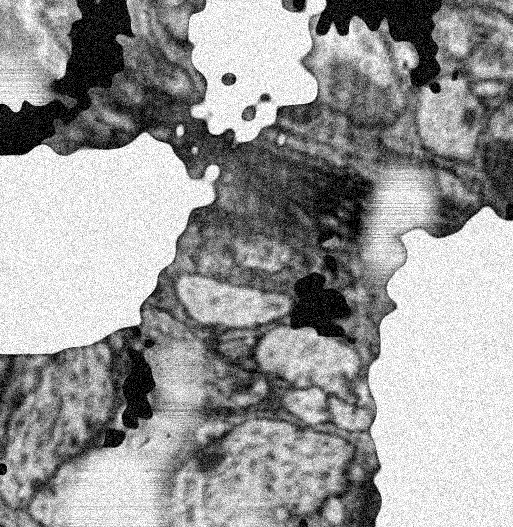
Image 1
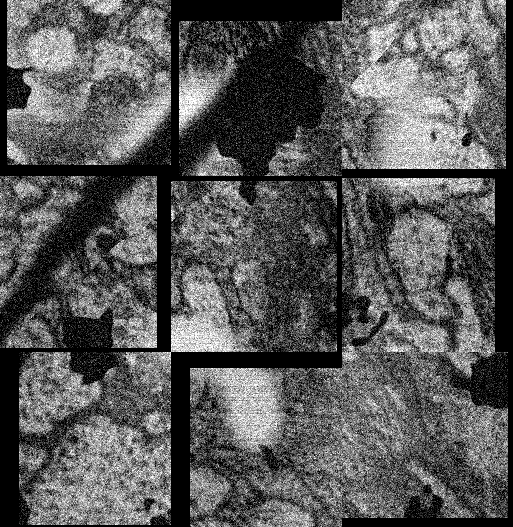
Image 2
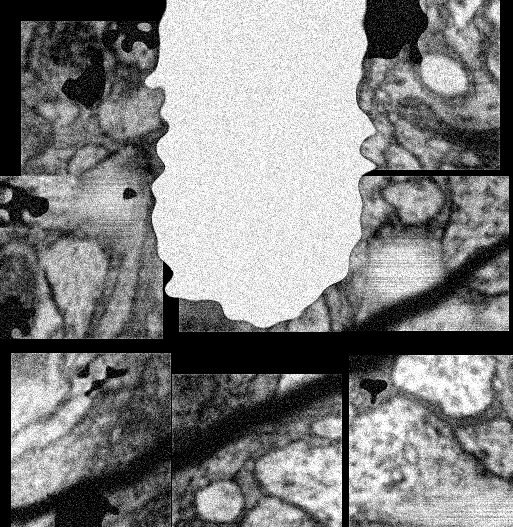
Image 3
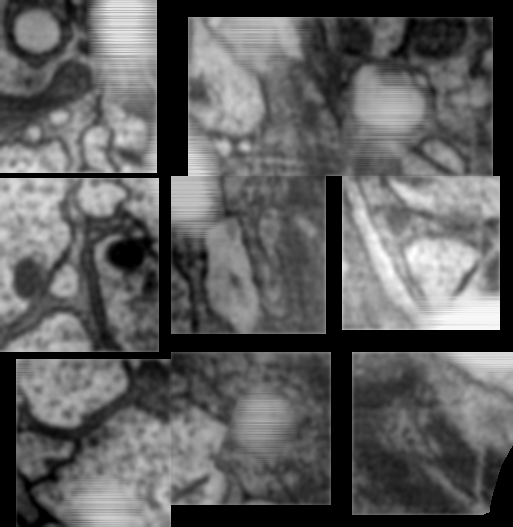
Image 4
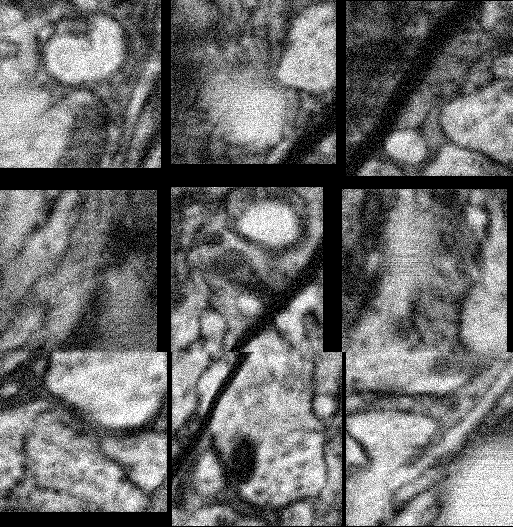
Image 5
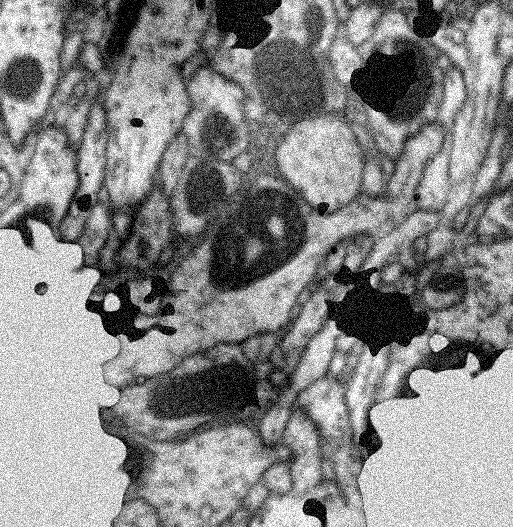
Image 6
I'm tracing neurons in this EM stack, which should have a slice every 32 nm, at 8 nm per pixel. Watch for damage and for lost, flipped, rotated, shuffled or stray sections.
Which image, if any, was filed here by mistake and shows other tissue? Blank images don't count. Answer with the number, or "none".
6

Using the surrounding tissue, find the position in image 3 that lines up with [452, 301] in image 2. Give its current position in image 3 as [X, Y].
[55, 330]

